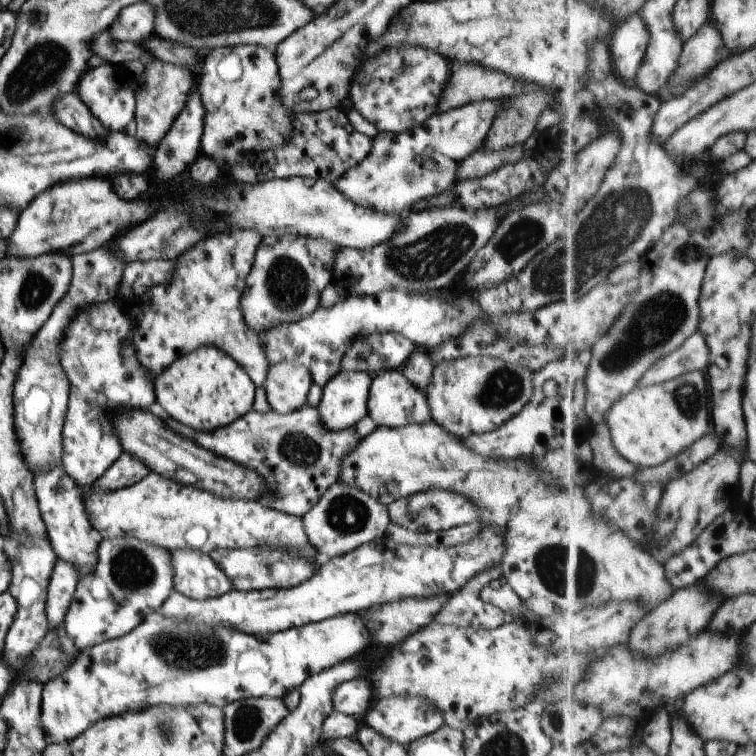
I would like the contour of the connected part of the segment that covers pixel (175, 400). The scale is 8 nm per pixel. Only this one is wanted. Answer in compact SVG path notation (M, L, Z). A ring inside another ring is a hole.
M213 345L180 356L155 378L156 401L174 421L196 431L217 430L245 416L253 408L255 388L241 364Z

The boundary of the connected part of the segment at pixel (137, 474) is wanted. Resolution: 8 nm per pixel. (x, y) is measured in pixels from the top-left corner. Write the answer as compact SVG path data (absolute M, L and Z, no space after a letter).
M124 451L111 465L111 469L90 488L97 491L112 491L133 486L135 483L140 482L151 471L142 462L138 462L138 460L132 454Z

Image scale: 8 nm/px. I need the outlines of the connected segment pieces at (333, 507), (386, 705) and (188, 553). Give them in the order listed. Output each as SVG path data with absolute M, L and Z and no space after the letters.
M340 481L330 486L330 489L322 494L320 501L306 512L301 520L310 545L317 553L327 554L330 559L349 554L361 545L384 536L391 524L386 505L382 505L361 489Z
M399 695L376 698L362 723L372 727L376 732L382 734L382 737L408 747L421 737L439 730L444 726L445 719L442 717L442 712L433 703L430 704L426 698Z
M195 549L171 552L174 590L190 599L205 600L223 596L234 589L228 576L209 556Z

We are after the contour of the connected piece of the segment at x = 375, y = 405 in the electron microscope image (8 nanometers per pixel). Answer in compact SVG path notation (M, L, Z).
M390 370L372 377L367 401L367 416L370 416L378 427L394 428L411 423L430 423L431 413L424 391L417 390L401 370Z

